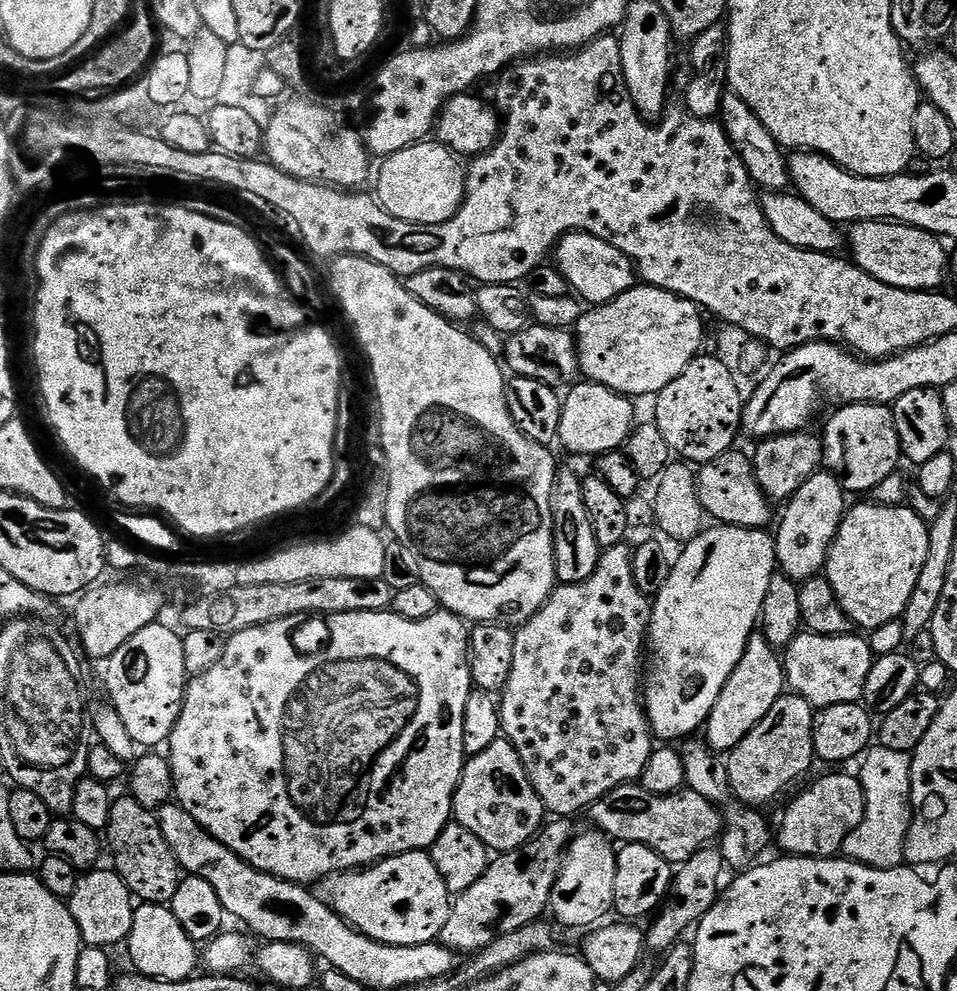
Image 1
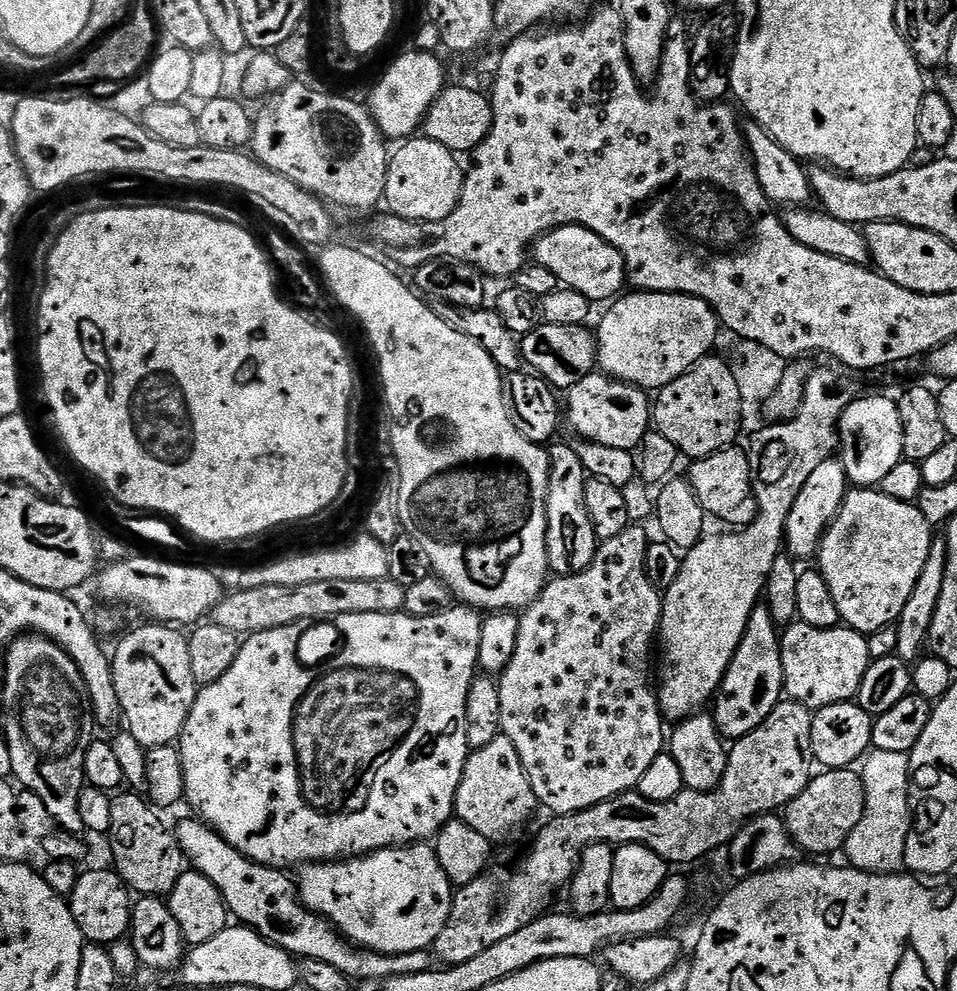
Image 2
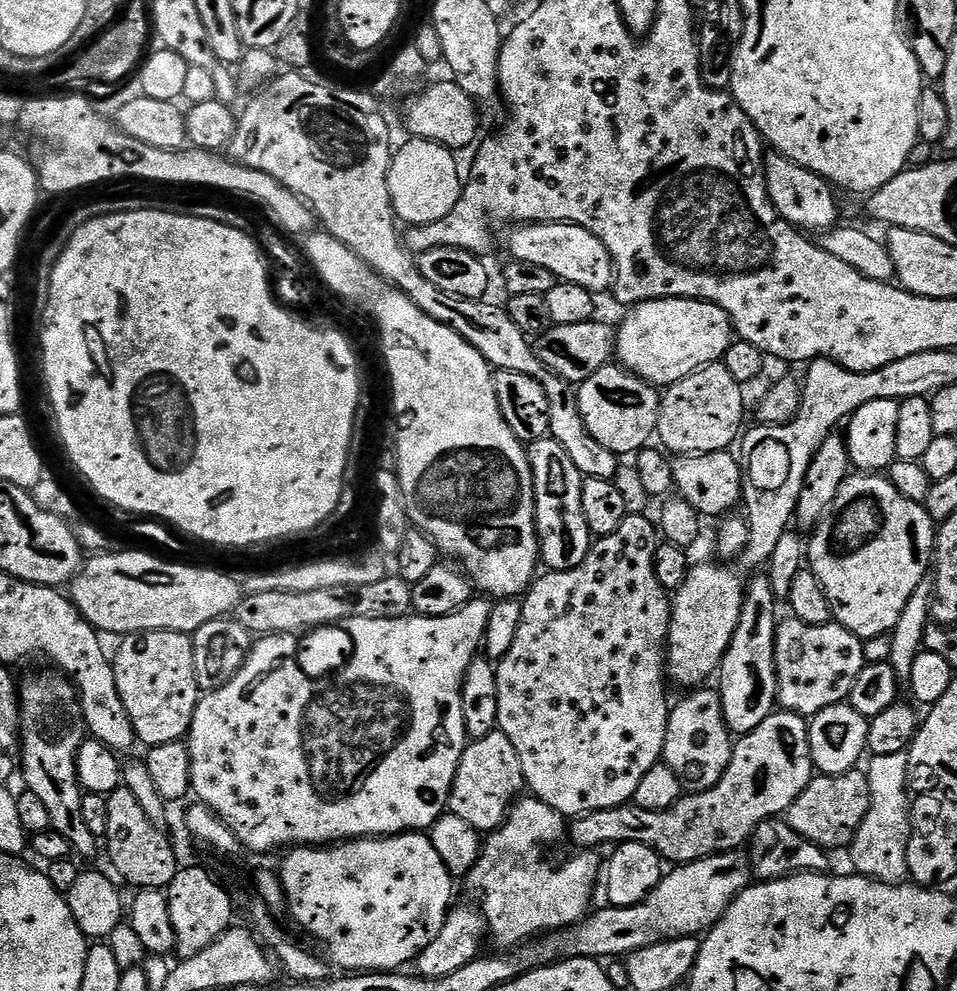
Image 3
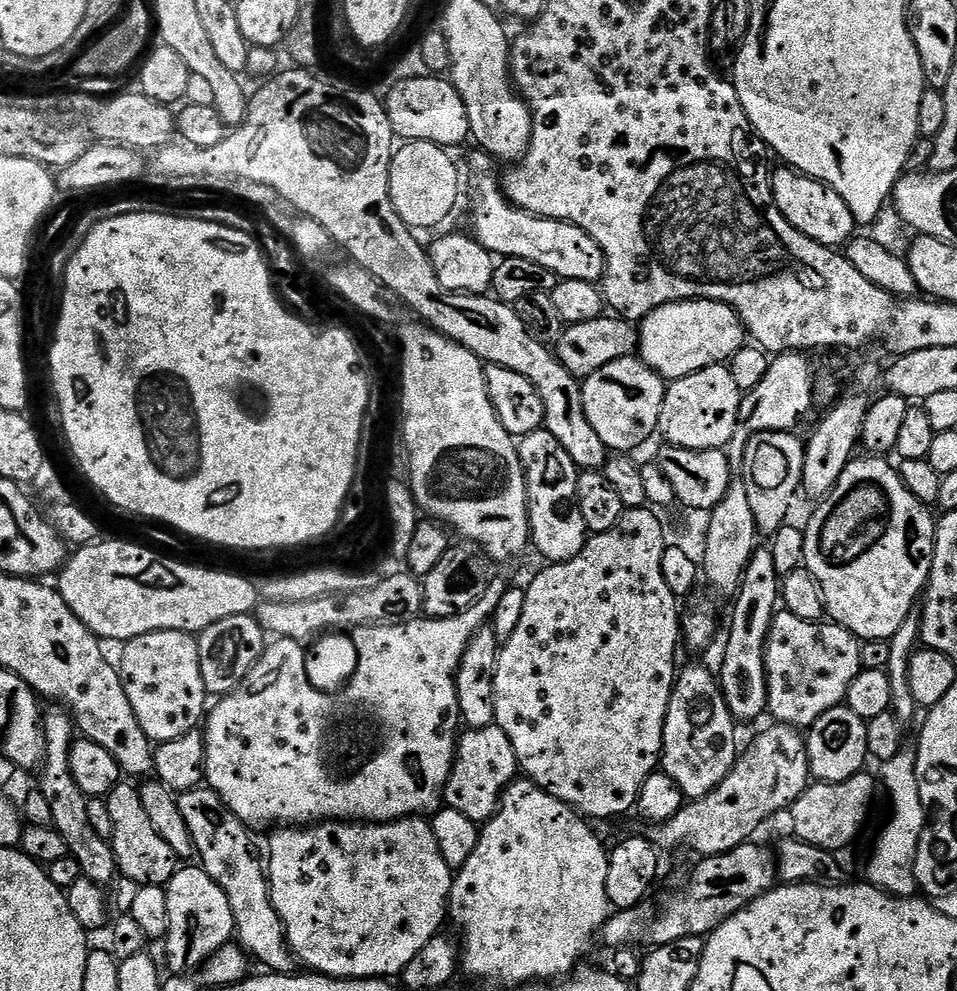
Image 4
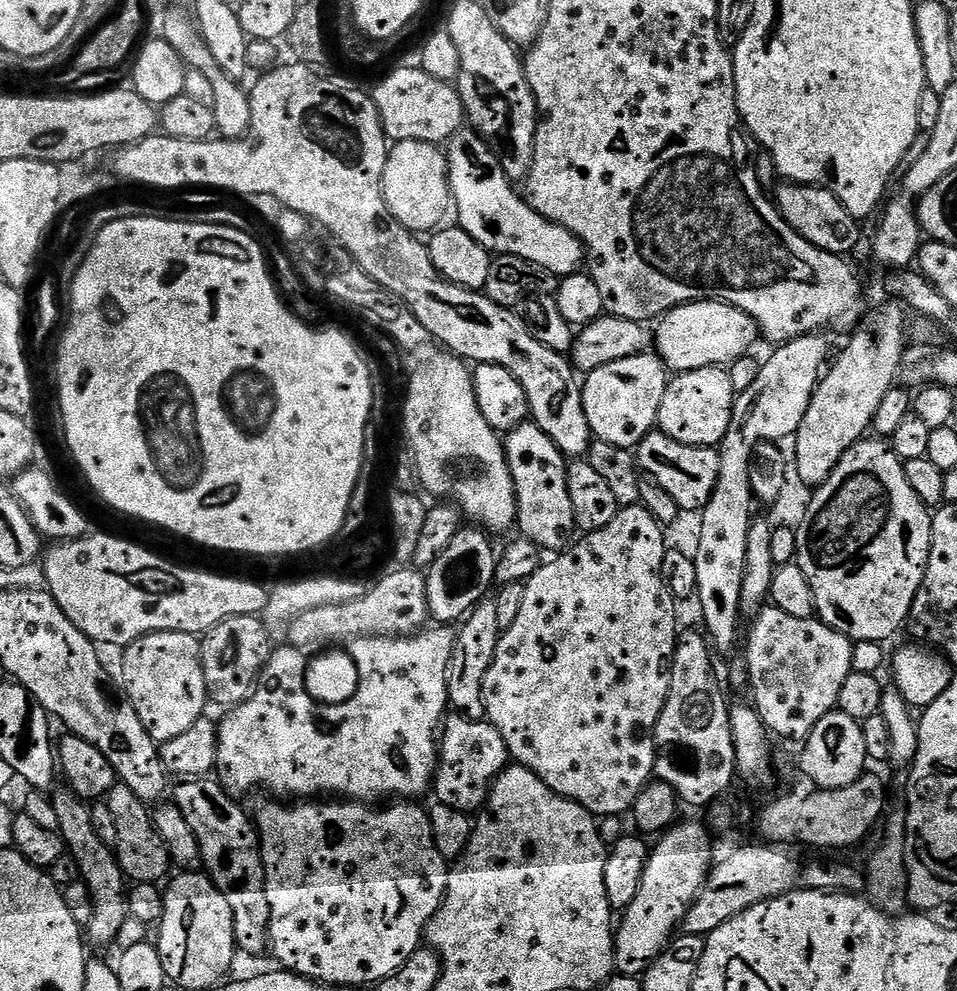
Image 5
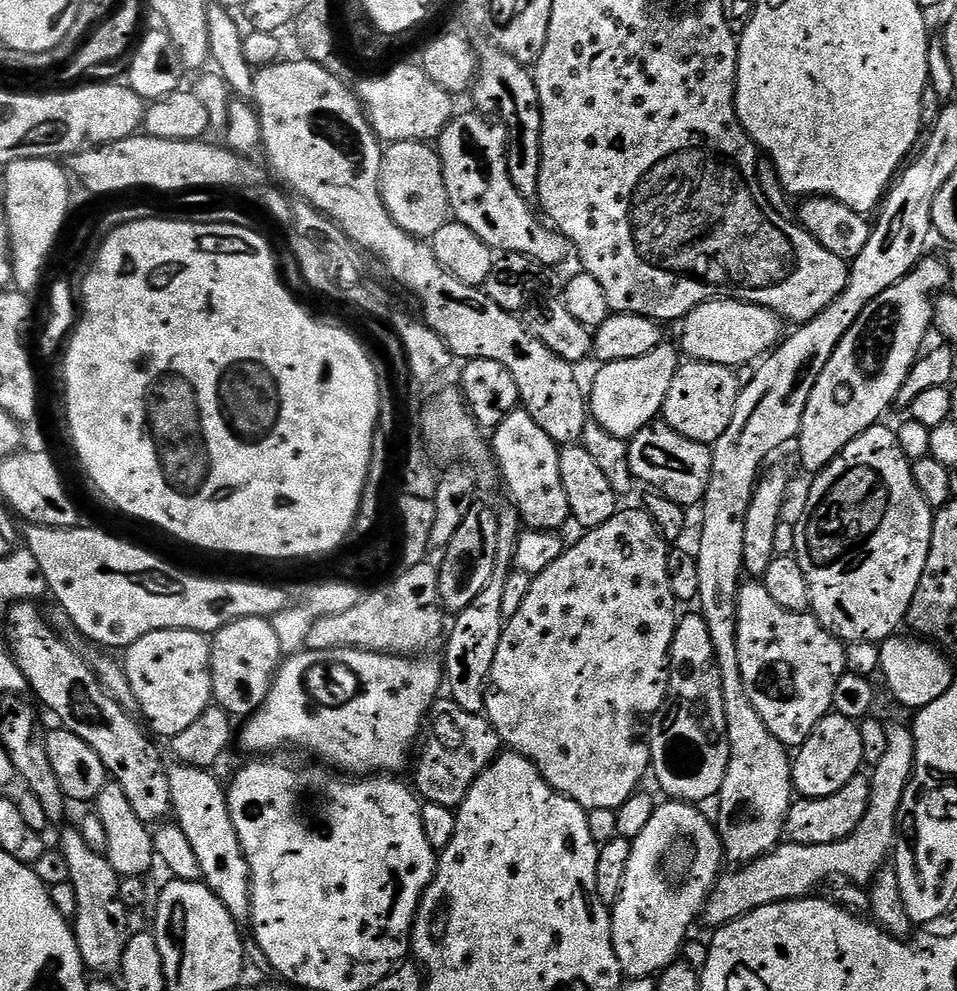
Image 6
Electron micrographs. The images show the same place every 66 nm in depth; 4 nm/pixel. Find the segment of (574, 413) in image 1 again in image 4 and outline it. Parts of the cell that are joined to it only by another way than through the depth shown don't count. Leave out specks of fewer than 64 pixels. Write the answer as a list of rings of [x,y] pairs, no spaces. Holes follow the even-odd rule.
[[[635,355],[623,356],[583,377],[584,409],[590,426],[613,453],[632,452],[657,435],[666,381]]]

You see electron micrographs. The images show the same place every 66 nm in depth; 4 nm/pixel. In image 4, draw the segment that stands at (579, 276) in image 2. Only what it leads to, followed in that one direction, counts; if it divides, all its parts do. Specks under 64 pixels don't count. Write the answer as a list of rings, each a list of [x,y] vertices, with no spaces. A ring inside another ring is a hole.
[[[473,151],[473,156],[468,160],[468,172],[472,177],[467,177],[466,184],[472,187],[472,228],[480,245],[493,257],[526,258],[526,262],[538,262],[538,266],[546,266],[559,279],[581,280],[596,284],[604,279],[604,255],[586,234],[578,226],[568,224],[565,220],[548,220],[544,216],[535,216],[509,204],[501,185],[498,183],[498,172],[494,167],[494,161],[486,152]]]

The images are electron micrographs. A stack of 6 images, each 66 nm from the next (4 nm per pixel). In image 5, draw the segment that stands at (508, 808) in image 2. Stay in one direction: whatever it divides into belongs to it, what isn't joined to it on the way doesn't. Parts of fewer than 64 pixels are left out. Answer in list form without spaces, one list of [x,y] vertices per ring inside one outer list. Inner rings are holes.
[[[459,714],[449,715],[443,721],[442,735],[438,740],[435,799],[459,812],[475,813],[487,801],[488,789],[509,764],[506,742],[487,719],[471,720]]]

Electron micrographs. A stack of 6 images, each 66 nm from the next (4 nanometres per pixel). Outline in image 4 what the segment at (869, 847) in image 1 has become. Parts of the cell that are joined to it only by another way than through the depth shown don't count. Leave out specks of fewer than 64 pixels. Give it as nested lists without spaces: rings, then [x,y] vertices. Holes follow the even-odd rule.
[[[911,747],[901,748],[894,758],[883,761],[879,765],[878,784],[882,789],[882,796],[888,799],[888,817],[884,825],[876,832],[872,840],[872,849],[868,852],[868,861],[864,864],[863,879],[875,888],[881,888],[891,896],[916,896],[918,885],[916,875],[912,873],[912,863],[916,857],[916,839],[920,837],[922,827],[922,809],[920,807],[920,795],[918,794],[918,782],[916,781],[916,754]]]

